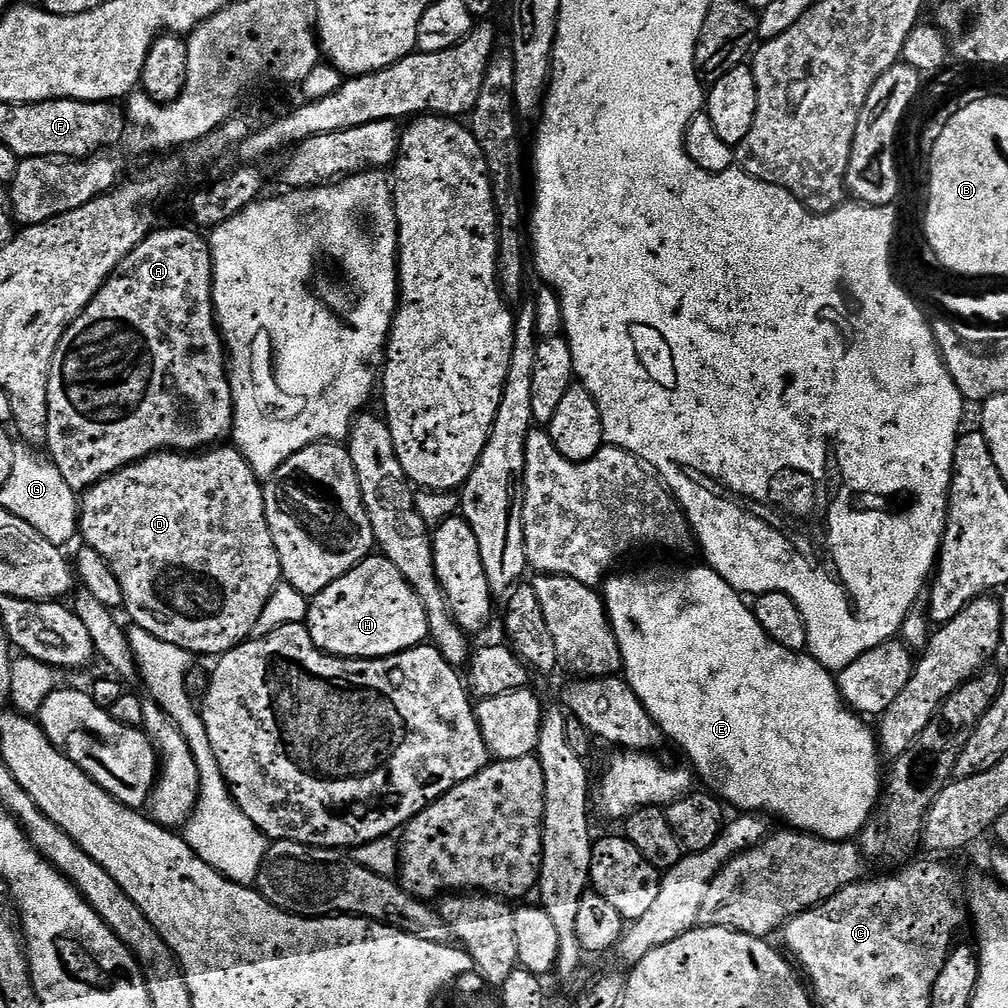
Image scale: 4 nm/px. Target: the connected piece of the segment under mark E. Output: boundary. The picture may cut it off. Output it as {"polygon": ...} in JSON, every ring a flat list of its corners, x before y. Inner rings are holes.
{"polygon":[[703,566,704,568,688,568,685,572,680,572,677,576,616,576,613,575,611,579,605,583,602,588,602,595,604,597,604,603,608,605,609,615,611,616,613,623,617,625,617,633,621,637,621,648,624,651,624,667,623,671,626,673,626,680,632,685,632,688,637,692,639,698,643,701,645,706,648,708,653,719,659,724,660,728,663,729,663,733,667,736,673,736,682,747,688,751,689,756,700,766,700,772,713,784,711,787,715,789,717,793,729,805,733,804,734,807,740,808,736,810,743,810,748,814,769,814,768,812,777,812,782,819,785,820,785,825,791,826,793,829,801,832,806,832,814,836,820,836,823,840,839,840,841,842,851,841,856,838,856,835,864,828,864,823,873,819,874,813,877,811,878,805,882,800,882,784,880,788,880,752,882,756,882,748,878,743,878,736,875,731,872,732,868,729,869,721,865,719,863,715,857,714,849,705,846,703,845,697,842,695,842,689,838,683,837,677,833,675,829,669,825,668,815,656,811,654,805,654,803,651,792,651,784,646,779,641,775,640,774,637,768,633,756,617,755,611,750,607,750,604,744,600,745,597,741,593,737,592,736,589,729,586,726,578,720,576,720,573,711,566]]}

